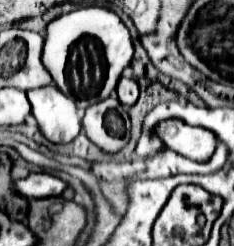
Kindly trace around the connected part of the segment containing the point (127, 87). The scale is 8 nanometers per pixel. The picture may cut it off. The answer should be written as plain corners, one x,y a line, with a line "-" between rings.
121,78
119,84
117,84
117,94
119,94
119,100
121,104
127,104
127,106
133,106
139,98
139,84
135,78

